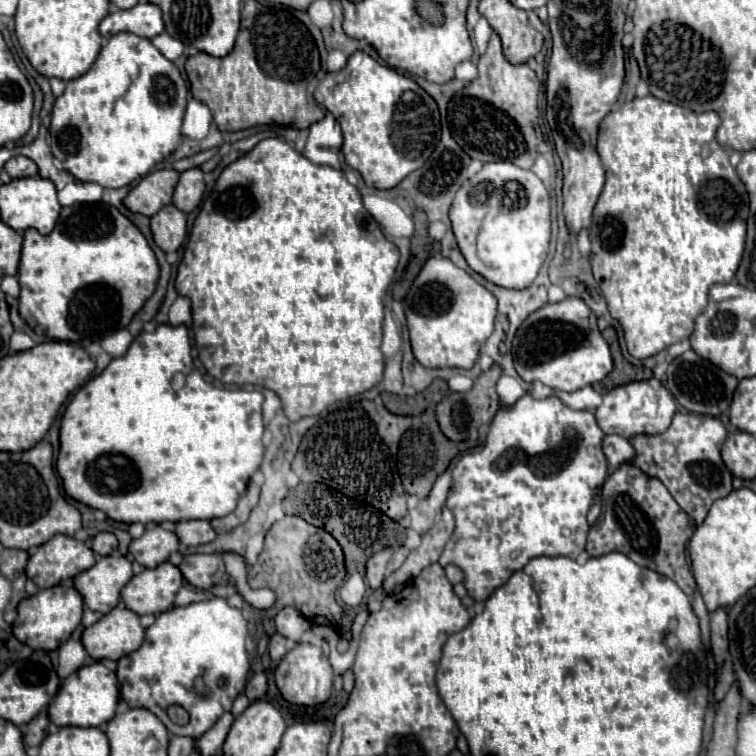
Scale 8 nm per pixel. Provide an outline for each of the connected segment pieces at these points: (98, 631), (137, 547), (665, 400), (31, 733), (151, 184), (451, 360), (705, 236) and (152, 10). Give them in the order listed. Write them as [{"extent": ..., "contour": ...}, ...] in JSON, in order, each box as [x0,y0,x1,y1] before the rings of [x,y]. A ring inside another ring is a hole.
[{"extent":[82,605,144,661],"contour":[[[124,605],[114,607],[82,633],[82,645],[94,661],[118,661],[122,655],[136,651],[142,645],[142,639],[144,629],[140,617]]]},{"extent":[130,525,178,567],"contour":[[[152,525],[144,531],[142,537],[130,543],[130,553],[144,567],[156,567],[178,551],[178,537],[172,531],[162,529],[160,525]]]},{"extent":[596,381,676,439],"contour":[[[636,381],[628,385],[614,387],[604,395],[602,405],[596,409],[598,425],[604,433],[616,433],[626,439],[632,439],[636,435],[658,435],[664,433],[670,427],[670,421],[676,413],[676,401],[664,387],[652,389],[646,381]]]},{"extent":[24,713,48,747],"contour":[[[46,713],[34,717],[34,719],[26,725],[26,729],[24,729],[24,741],[26,741],[26,747],[40,745],[42,739],[46,737],[46,727],[48,727],[48,715],[46,715]]]},{"extent":[124,169,180,215],"contour":[[[162,169],[148,173],[124,199],[124,205],[132,213],[156,215],[164,205],[172,203],[172,193],[178,183],[180,173],[176,169]]]},{"extent":[402,257,496,369],"contour":[[[430,257],[402,301],[414,357],[424,367],[472,369],[480,345],[492,335],[496,297],[446,257]]]},{"extent":[590,95,748,359],"contour":[[[654,95],[642,97],[642,99],[632,99],[624,103],[618,111],[608,113],[598,129],[598,153],[602,159],[602,165],[606,169],[606,183],[604,189],[598,197],[598,203],[592,213],[592,225],[590,225],[590,243],[592,243],[592,271],[594,279],[598,281],[602,295],[608,303],[610,315],[620,321],[624,329],[624,339],[628,345],[628,351],[632,357],[646,359],[652,355],[658,355],[672,343],[684,341],[692,335],[694,331],[694,319],[704,313],[708,305],[708,289],[714,283],[732,283],[734,275],[738,271],[738,265],[742,261],[744,253],[744,241],[746,241],[746,219],[748,219],[748,193],[744,183],[738,179],[736,169],[728,161],[728,151],[718,145],[716,141],[716,129],[720,125],[720,117],[714,111],[704,111],[696,113],[686,107],[662,101]]]},{"extent":[100,3,164,39],"contour":[[[138,3],[132,9],[118,9],[108,13],[100,23],[100,35],[108,39],[120,31],[130,31],[134,35],[142,35],[148,39],[160,35],[164,31],[160,7],[154,3]]]}]

